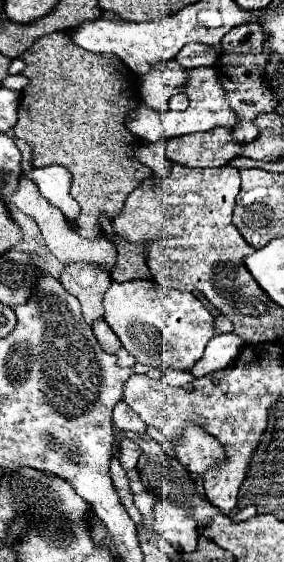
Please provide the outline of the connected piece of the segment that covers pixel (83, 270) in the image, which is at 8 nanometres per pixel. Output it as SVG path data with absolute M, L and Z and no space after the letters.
M66 265L60 275L60 283L80 301L86 323L102 317L102 299L112 283L110 271L102 269L102 265Z

